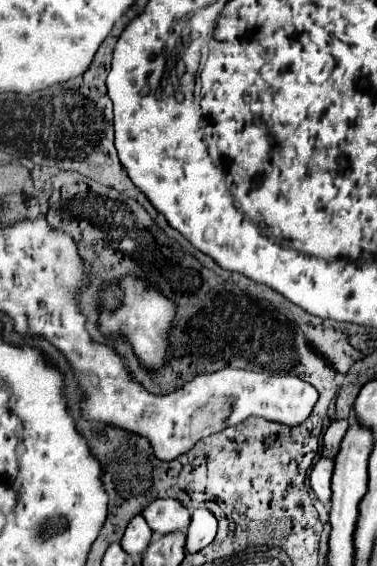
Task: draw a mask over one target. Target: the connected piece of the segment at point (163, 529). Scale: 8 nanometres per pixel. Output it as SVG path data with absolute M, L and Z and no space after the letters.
M172 497L152 501L142 511L142 515L156 535L166 535L172 531L186 531L190 523L190 511L186 509L186 505Z

